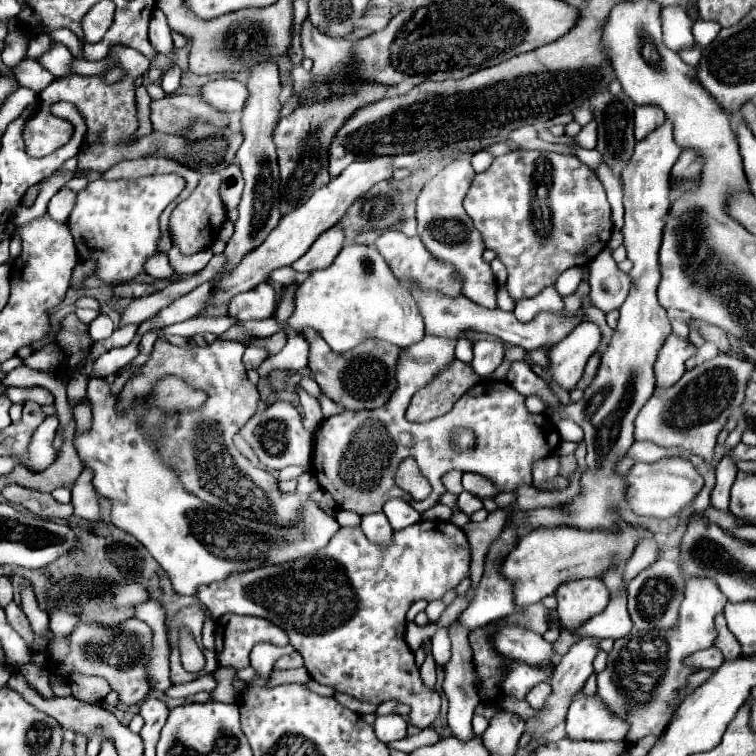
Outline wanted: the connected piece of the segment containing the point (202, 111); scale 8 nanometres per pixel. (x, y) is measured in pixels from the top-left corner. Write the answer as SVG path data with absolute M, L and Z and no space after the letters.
M170 94L170 96L164 96L162 100L152 100L152 104L150 104L152 126L160 132L186 134L186 128L188 128L190 120L194 120L194 118L204 118L218 126L228 122L226 114L214 110L198 96Z

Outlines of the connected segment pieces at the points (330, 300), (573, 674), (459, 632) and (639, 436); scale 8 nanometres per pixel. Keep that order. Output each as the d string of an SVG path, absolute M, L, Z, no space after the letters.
M346 244L328 268L310 272L296 288L296 310L286 326L296 332L314 328L338 354L356 348L368 338L406 348L426 334L422 314L418 314L418 304L414 304L408 288L394 278L380 252L366 244Z
M580 638L580 640L568 650L568 654L564 654L562 660L556 664L556 668L554 668L554 672L552 672L552 678L550 678L552 694L548 696L546 706L540 710L540 714L538 714L536 718L532 718L532 720L526 722L526 730L532 732L534 740L538 740L544 732L552 730L558 722L564 720L572 696L584 686L584 682L588 680L588 676L594 672L594 670L592 670L592 662L594 662L598 650L600 650L600 646L598 646L598 638Z
M450 624L450 640L452 640L452 658L450 662L444 666L446 678L444 678L444 694L448 698L448 728L454 734L454 738L458 740L472 740L476 738L476 734L472 732L472 716L474 716L474 708L478 706L478 692L476 692L476 672L474 672L474 664L472 664L472 652L470 652L470 644L468 644L468 630L462 626Z
M718 354L716 358L688 370L672 388L654 390L652 398L644 404L636 418L636 440L650 440L662 448L682 448L704 460L706 470L712 470L714 446L720 430L730 414L744 402L746 384L754 372L754 364L730 354Z

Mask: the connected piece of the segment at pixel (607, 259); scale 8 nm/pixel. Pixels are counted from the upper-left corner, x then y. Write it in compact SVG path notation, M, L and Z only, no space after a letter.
M606 246L590 264L590 306L608 314L610 310L618 310L628 296L630 278L616 266L612 258L612 250Z

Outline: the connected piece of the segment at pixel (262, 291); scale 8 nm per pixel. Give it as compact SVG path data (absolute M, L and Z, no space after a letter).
M268 282L258 284L250 292L234 296L228 306L228 316L236 318L238 322L272 318L274 312L276 312L276 292Z

